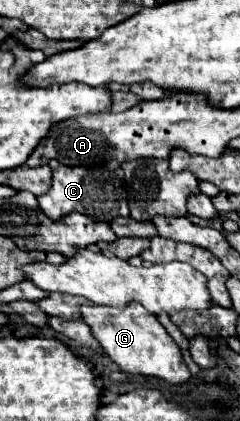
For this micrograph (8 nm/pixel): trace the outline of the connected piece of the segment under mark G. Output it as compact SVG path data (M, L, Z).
M131 302L125 308L111 308L111 306L97 306L97 304L83 304L81 320L91 328L93 336L99 340L107 356L119 364L123 372L129 374L143 374L143 376L157 376L165 382L179 384L191 378L187 364L181 358L179 346L167 334L167 330L159 324L157 316L147 312L141 304Z

